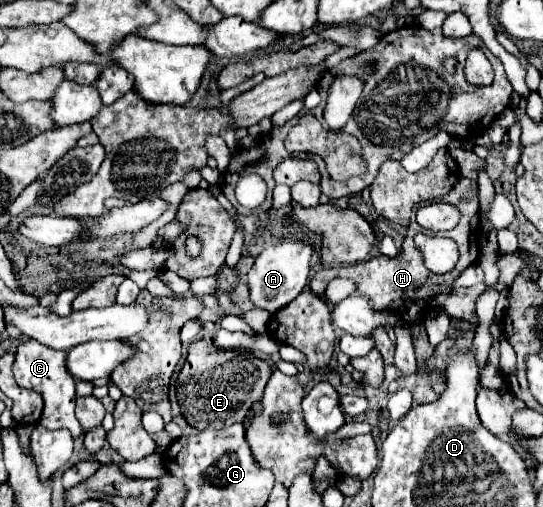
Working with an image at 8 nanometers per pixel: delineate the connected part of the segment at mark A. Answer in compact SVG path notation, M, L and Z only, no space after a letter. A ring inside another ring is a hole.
M270 243L254 261L252 269L248 271L248 287L250 287L250 301L254 307L264 309L268 313L280 311L284 305L292 303L308 283L310 275L310 255L312 247L306 243Z

